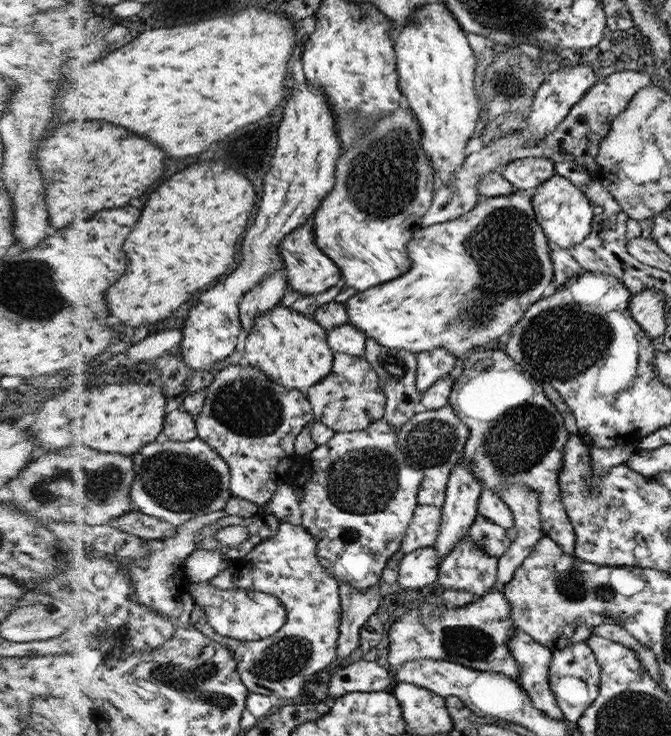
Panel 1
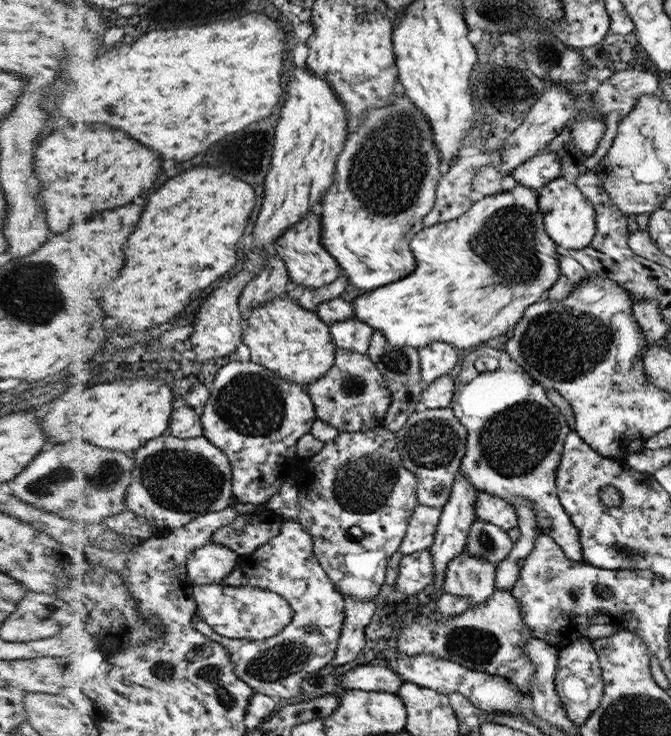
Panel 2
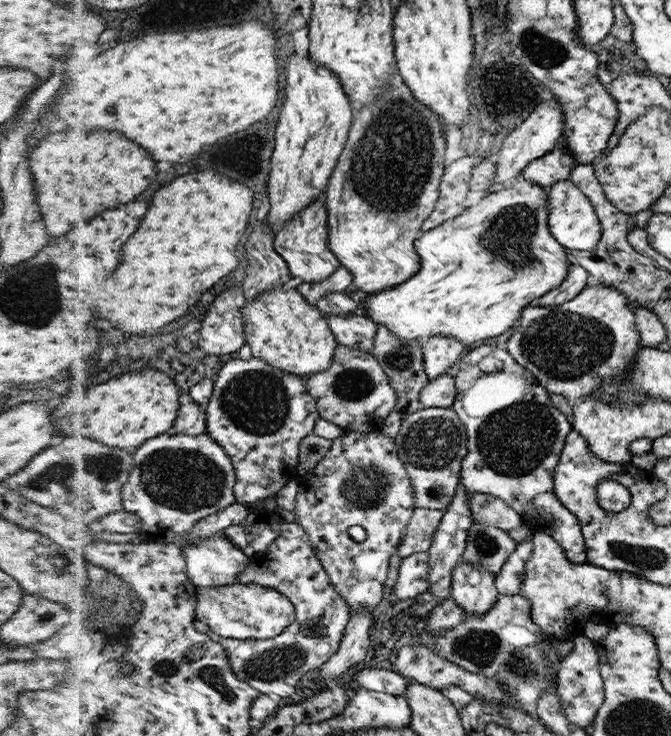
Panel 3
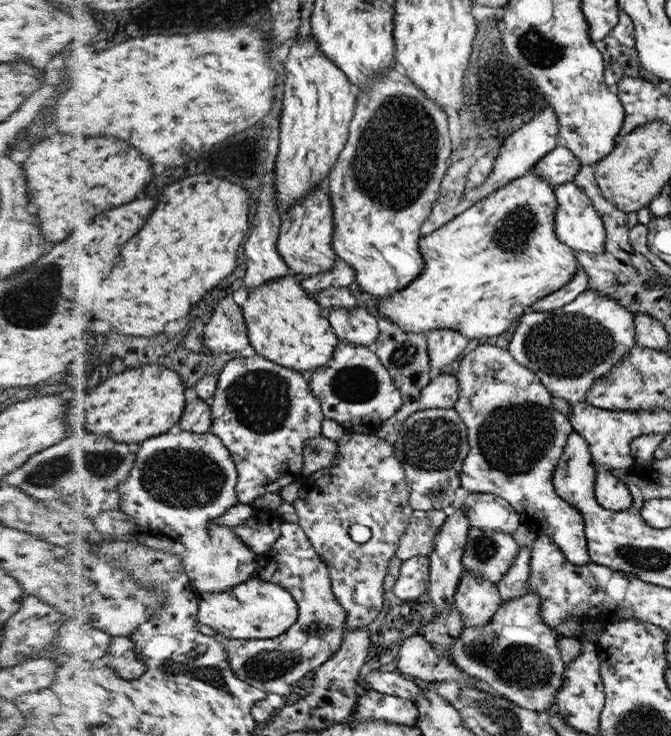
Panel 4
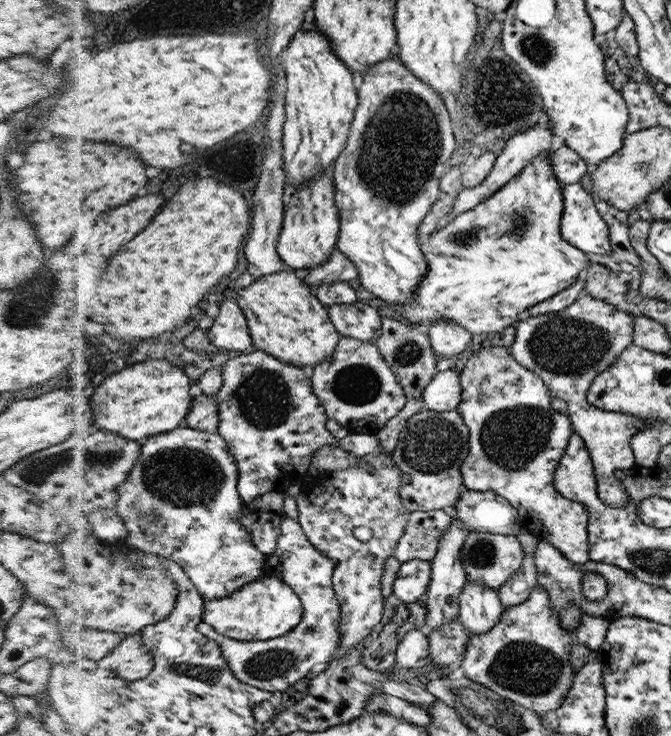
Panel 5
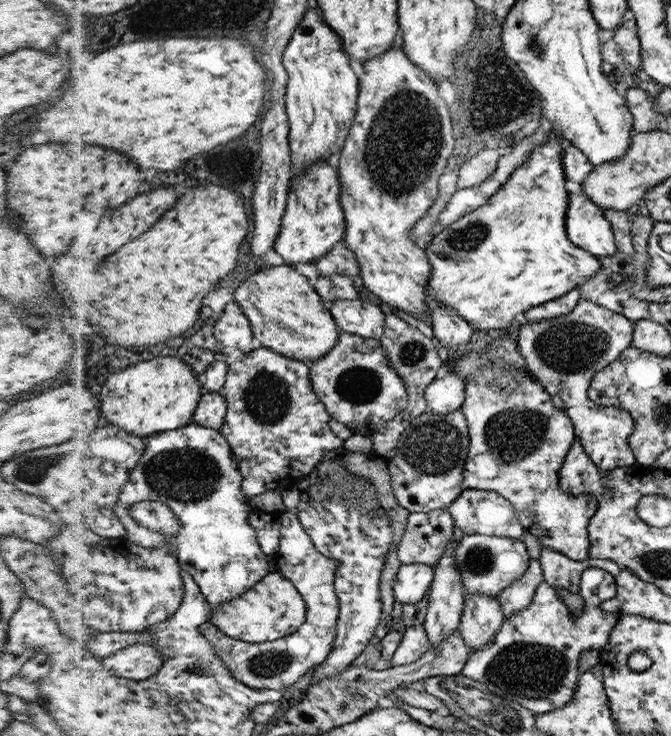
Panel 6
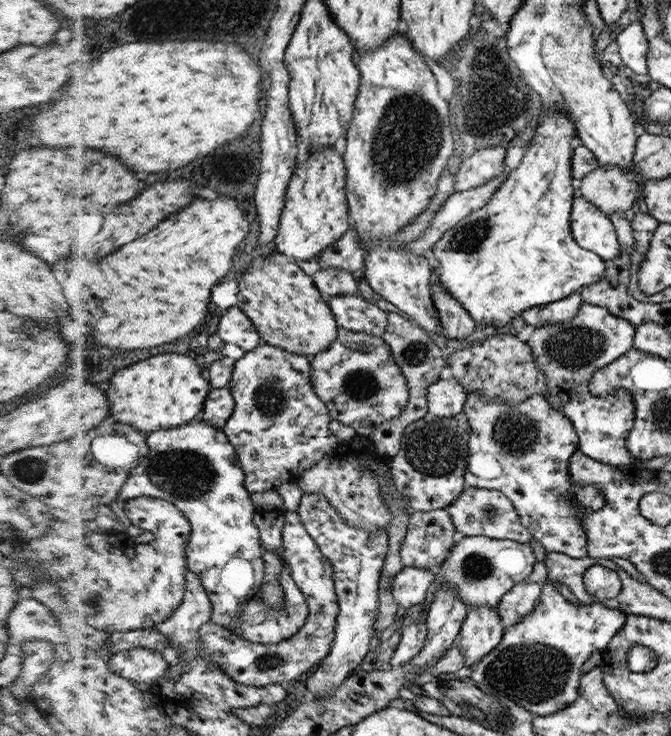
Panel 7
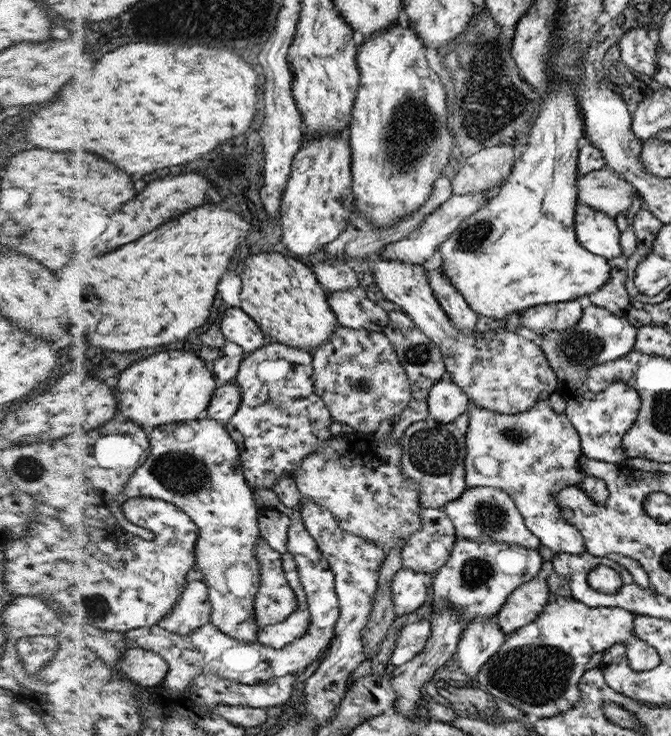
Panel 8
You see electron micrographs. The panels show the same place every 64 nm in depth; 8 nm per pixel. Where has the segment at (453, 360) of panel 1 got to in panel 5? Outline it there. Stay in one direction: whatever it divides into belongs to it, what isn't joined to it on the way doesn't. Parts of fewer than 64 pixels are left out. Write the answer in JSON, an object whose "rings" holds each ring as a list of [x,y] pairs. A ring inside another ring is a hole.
{"rings":[[[438,319],[426,330],[440,360],[461,353],[472,342],[473,334],[452,319]]]}

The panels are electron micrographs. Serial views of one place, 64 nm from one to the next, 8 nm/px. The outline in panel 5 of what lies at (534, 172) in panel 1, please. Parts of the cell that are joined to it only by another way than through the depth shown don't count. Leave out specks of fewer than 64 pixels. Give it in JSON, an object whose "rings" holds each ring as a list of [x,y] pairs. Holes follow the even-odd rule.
{"rings":[[[563,145],[551,154],[550,162],[553,163],[554,173],[557,174],[561,186],[567,183],[578,183],[592,168],[569,146]]]}

